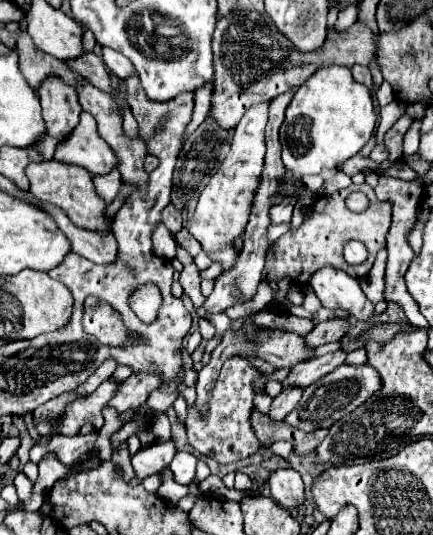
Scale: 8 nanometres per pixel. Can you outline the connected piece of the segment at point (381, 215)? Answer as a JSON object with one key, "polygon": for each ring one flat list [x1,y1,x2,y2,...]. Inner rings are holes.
{"polygon":[[364,182,364,184,350,184,348,188,340,190,340,192,334,192,330,196,318,196,316,200,316,206,312,206,312,216,310,220,306,220,296,232,286,232,284,236,280,236,274,244,274,260,272,262,266,262,266,268,264,268,264,274,262,278,264,280,278,280,280,276,292,276,292,280,300,286,308,284,308,278,310,274,314,274,314,270,318,270,320,266,324,264,332,264,344,272,348,272,350,276,354,278,362,278,374,264,374,258,376,258,376,252,380,248,384,248,384,238,386,238,386,232,388,232,388,226,390,226,390,206,388,202,380,202,374,194,374,190],[350,192,364,192,370,200,370,206,364,214,352,214,346,206,344,206,344,200],[346,240,362,240,368,248,368,260,360,266,352,266,344,260,342,256,342,246]]}

